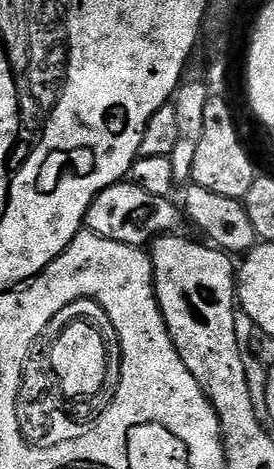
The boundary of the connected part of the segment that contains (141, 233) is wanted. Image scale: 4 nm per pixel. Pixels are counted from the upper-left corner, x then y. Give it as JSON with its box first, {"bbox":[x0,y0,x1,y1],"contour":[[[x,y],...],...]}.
{"bbox":[84,179,182,246],"contour":[[[125,179],[116,185],[106,187],[90,203],[88,214],[84,216],[84,223],[89,233],[97,233],[106,239],[114,239],[114,243],[126,243],[127,245],[147,246],[156,240],[171,234],[180,225],[182,213],[177,202],[167,197],[150,195],[150,191],[142,191],[142,187],[132,184]]]}

